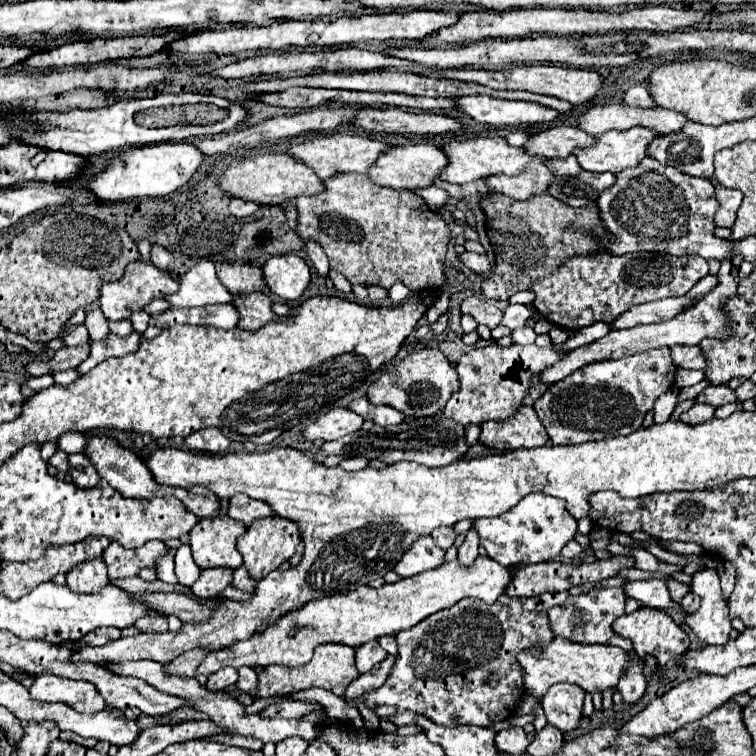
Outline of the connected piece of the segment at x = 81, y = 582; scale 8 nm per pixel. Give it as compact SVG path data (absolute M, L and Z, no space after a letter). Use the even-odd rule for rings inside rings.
M92 559L88 563L76 565L66 575L66 579L68 579L68 587L76 593L96 593L110 583L102 559Z

